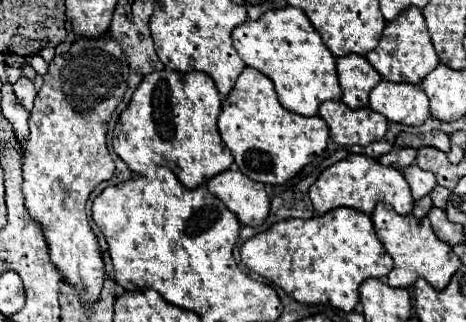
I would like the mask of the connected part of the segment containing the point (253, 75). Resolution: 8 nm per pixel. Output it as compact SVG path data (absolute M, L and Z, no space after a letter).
M253 67L243 69L231 93L223 99L217 125L239 171L253 181L271 185L281 185L297 175L307 163L323 153L329 139L327 123L321 117L303 117L283 109L277 101L273 81Z

